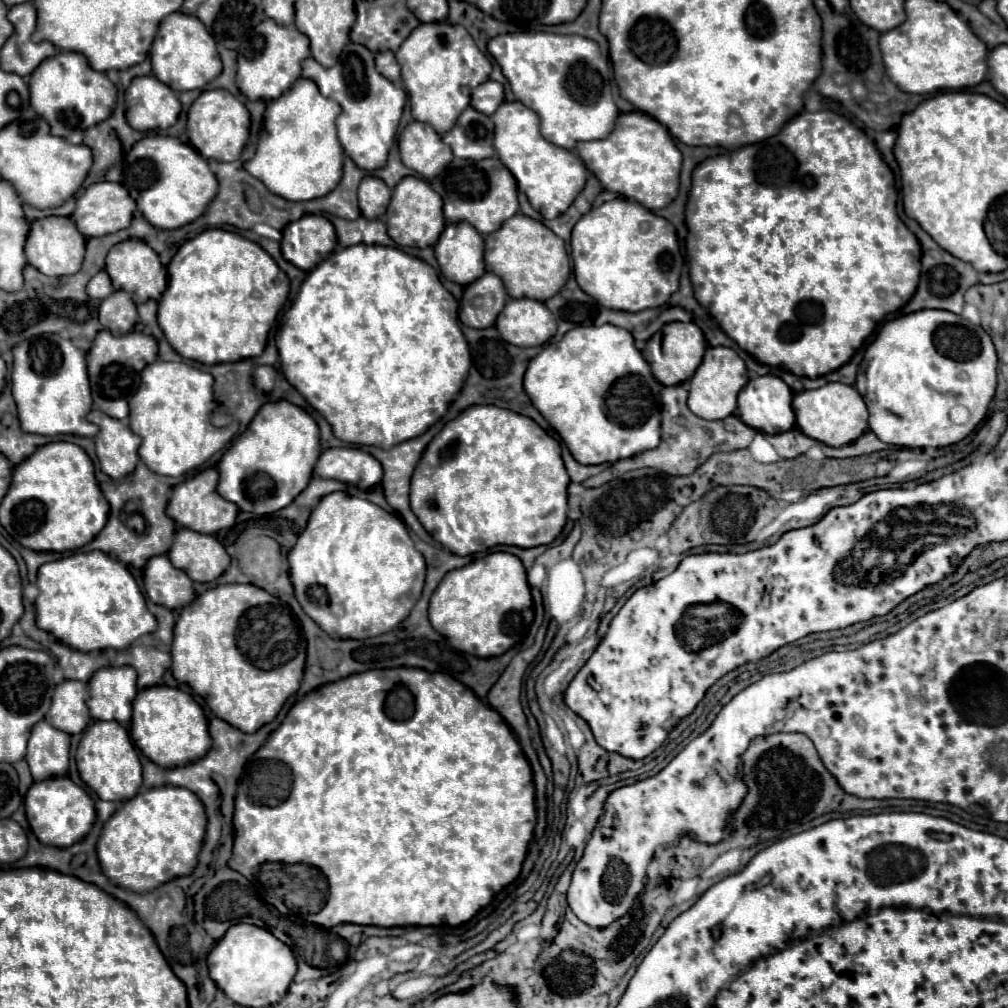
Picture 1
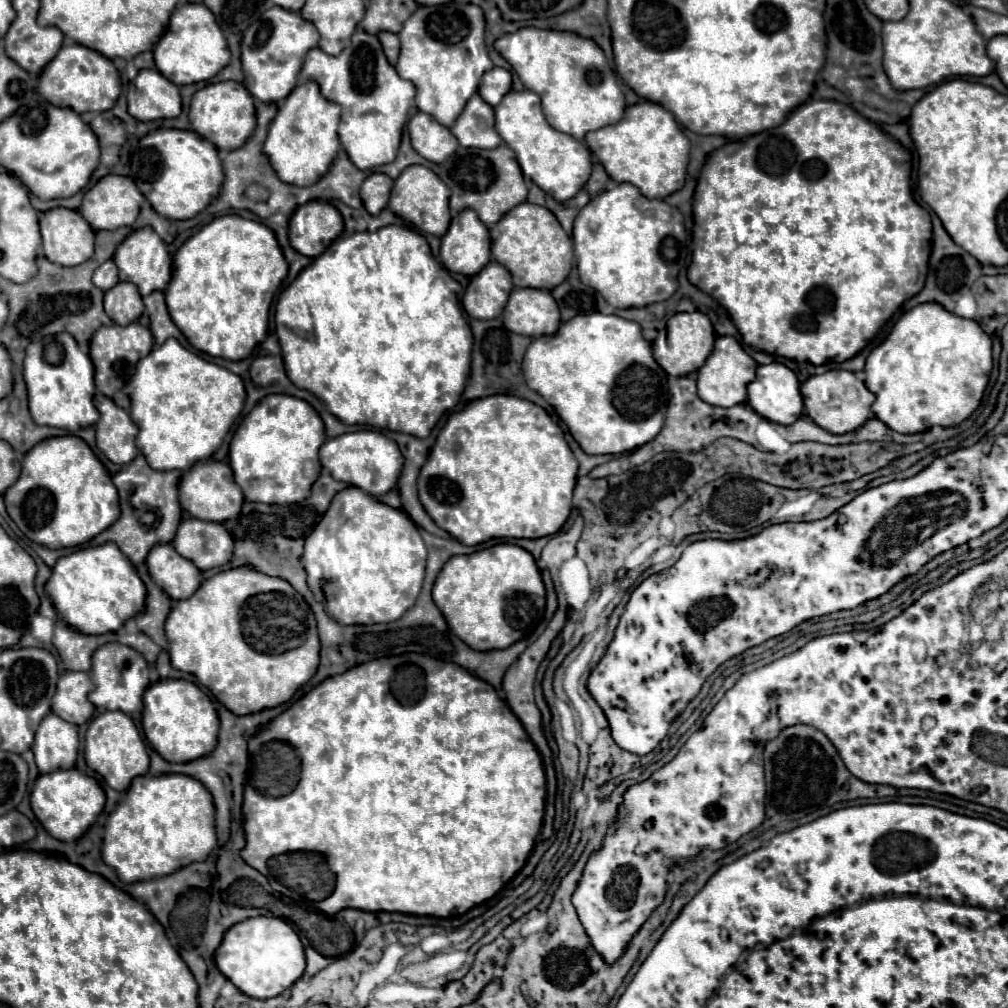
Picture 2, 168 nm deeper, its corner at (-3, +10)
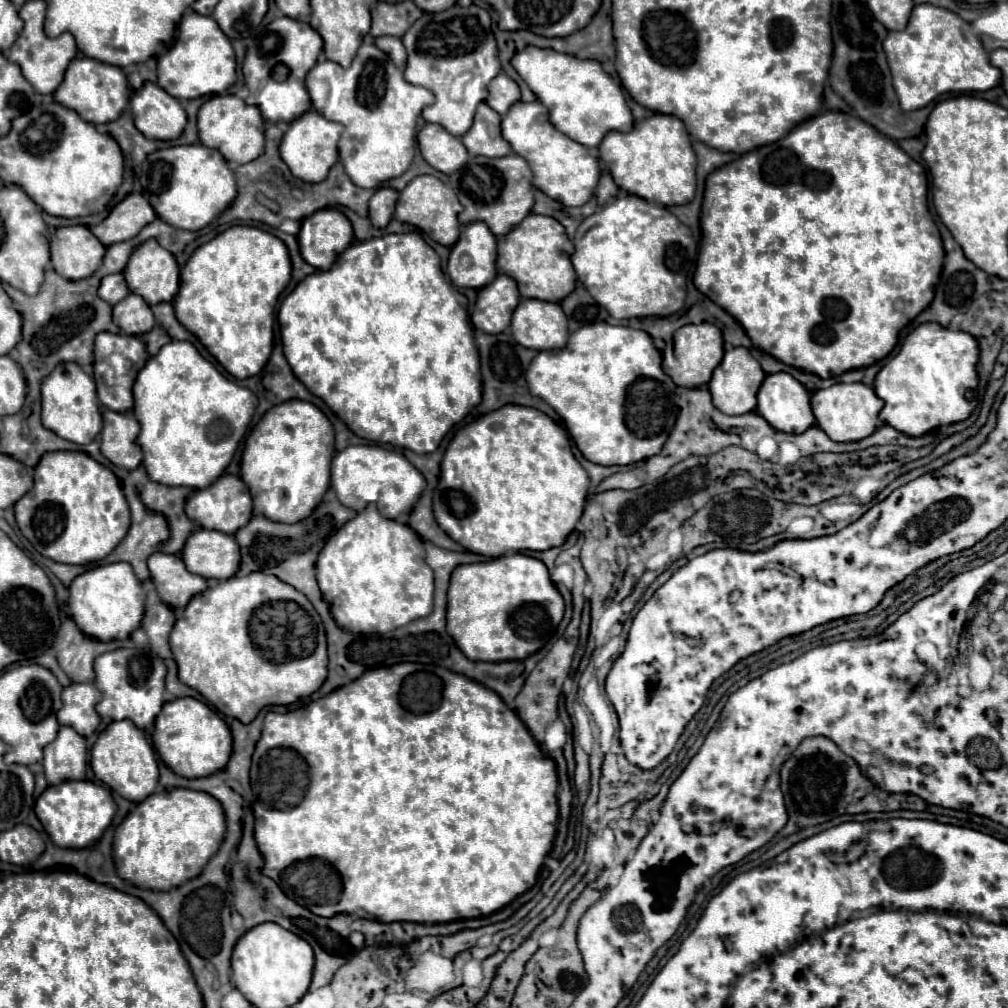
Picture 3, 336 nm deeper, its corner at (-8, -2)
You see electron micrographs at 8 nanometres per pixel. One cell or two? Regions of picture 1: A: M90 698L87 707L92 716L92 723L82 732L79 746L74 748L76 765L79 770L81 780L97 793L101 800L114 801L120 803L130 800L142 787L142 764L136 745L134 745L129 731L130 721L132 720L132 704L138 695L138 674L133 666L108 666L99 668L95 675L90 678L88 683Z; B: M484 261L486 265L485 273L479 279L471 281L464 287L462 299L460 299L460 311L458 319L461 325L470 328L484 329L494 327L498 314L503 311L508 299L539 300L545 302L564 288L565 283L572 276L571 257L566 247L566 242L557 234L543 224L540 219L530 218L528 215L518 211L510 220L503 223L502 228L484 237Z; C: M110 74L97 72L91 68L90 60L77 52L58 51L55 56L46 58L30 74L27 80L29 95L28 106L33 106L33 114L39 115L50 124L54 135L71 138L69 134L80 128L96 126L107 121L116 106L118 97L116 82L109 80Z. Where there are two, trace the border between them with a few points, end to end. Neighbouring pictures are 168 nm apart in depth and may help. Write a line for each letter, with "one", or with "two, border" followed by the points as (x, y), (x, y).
A: two, border (93, 720), (114, 720), (127, 726)
B: two, border (487, 271), (492, 271), (501, 280), (509, 297)
C: one

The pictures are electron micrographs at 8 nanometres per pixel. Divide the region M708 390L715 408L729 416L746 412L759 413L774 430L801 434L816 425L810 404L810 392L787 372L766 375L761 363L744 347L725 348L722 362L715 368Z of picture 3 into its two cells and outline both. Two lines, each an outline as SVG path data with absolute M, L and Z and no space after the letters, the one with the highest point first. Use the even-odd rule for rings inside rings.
M732 346L725 348L722 362L715 368L711 381L708 383L708 390L715 408L729 416L756 411L758 390L765 377L766 373L761 368L761 363L747 348Z
M787 372L766 375L757 394L756 413L763 416L774 430L790 434L801 434L816 425L810 404L810 392Z

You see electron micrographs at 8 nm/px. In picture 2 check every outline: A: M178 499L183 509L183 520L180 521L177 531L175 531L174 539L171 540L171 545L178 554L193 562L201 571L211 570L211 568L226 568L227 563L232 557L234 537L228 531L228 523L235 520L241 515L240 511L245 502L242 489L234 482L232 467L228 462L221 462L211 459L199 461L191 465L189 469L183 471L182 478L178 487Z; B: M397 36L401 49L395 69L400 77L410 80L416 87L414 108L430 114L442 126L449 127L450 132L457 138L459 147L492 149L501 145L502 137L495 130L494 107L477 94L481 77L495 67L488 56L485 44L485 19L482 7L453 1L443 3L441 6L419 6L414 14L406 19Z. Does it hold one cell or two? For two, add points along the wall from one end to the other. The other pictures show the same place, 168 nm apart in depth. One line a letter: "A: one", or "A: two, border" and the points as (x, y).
A: two, border (186, 516), (190, 515), (225, 524)
B: two, border (476, 93), (463, 105), (461, 112), (455, 118), (451, 127)

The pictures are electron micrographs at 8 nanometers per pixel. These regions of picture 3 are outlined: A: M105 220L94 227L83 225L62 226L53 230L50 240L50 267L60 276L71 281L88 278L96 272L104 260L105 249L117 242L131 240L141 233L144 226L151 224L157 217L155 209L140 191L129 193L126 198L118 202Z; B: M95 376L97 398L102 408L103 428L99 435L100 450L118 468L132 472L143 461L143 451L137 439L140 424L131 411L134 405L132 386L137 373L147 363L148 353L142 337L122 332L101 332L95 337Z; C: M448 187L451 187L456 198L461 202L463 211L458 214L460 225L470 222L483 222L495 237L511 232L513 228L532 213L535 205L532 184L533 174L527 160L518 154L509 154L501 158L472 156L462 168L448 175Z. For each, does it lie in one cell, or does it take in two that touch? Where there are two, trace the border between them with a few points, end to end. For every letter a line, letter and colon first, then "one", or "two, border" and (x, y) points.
A: two, border (90, 227), (90, 231), (105, 247)
B: two, border (102, 408), (116, 411), (130, 412)
C: one

